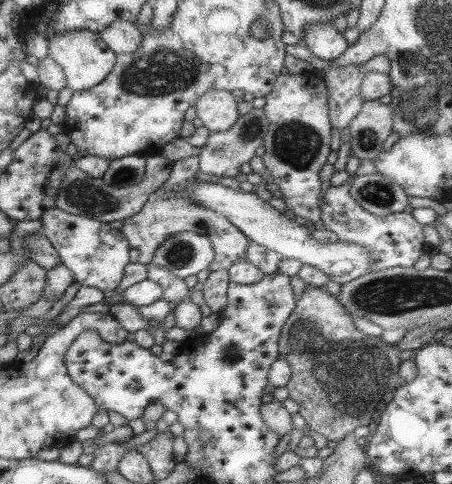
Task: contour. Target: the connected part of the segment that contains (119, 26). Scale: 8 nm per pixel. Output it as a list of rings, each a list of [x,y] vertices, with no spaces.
[[[124,19],[112,21],[105,29],[99,32],[100,40],[114,52],[114,54],[124,55],[132,53],[140,47],[142,35],[132,22]]]

